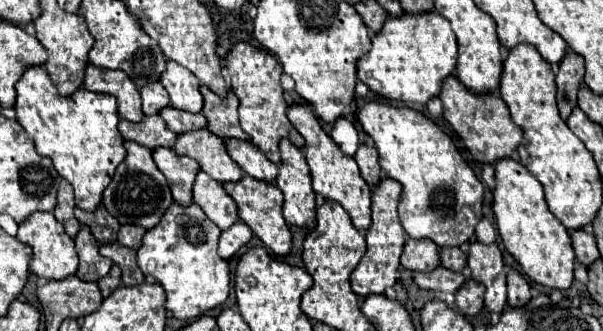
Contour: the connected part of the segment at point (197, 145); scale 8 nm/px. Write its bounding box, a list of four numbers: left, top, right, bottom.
[172,129,244,183]

